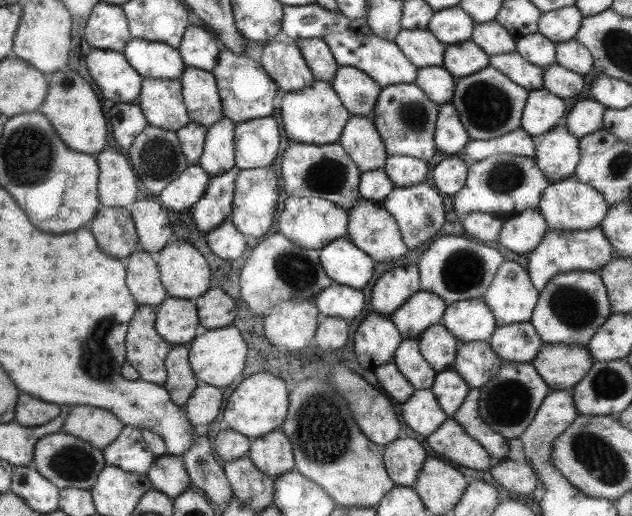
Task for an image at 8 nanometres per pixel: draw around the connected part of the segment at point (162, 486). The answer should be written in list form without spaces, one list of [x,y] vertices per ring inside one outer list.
[[[163,455],[155,457],[145,475],[151,482],[152,489],[171,499],[192,488],[190,477],[183,467],[181,456]]]

